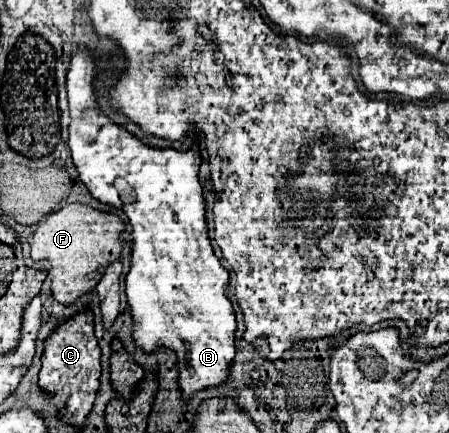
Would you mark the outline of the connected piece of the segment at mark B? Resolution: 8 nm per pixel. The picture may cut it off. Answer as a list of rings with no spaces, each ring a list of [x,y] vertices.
[[[78,46],[70,62],[70,72],[66,82],[68,104],[70,104],[70,128],[68,128],[70,156],[78,170],[80,180],[86,184],[90,194],[102,204],[120,208],[130,218],[134,252],[132,252],[132,268],[126,276],[126,294],[128,294],[128,308],[134,320],[132,340],[144,354],[152,354],[158,348],[170,348],[176,354],[178,386],[182,398],[188,402],[198,390],[224,384],[228,380],[230,366],[236,356],[234,348],[236,318],[234,318],[234,308],[226,298],[228,270],[214,256],[204,218],[206,206],[204,206],[202,186],[198,182],[198,168],[202,160],[196,146],[188,152],[178,152],[172,148],[166,150],[150,148],[124,128],[110,122],[102,114],[94,98],[94,88],[92,88],[94,74],[96,74],[94,56],[84,46]]]

